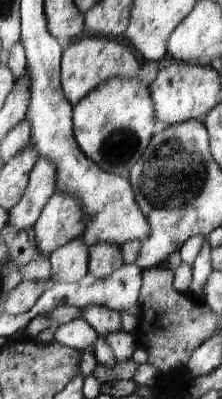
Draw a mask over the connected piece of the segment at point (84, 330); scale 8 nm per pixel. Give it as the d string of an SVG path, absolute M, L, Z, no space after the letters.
M77 318L64 323L54 332L54 342L72 347L80 352L90 350L98 341L99 335L86 319Z

